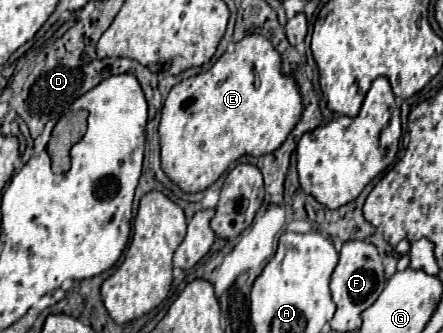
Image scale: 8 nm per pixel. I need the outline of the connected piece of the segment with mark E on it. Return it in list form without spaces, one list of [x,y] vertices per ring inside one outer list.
[[[249,34],[245,36],[241,42],[237,42],[235,50],[233,52],[225,52],[207,72],[203,74],[197,74],[197,76],[191,76],[191,78],[185,78],[181,80],[177,86],[171,88],[169,96],[165,98],[165,104],[163,104],[163,116],[161,116],[161,124],[159,124],[159,142],[161,142],[161,168],[163,172],[183,190],[183,192],[203,192],[205,188],[209,188],[235,160],[239,160],[241,156],[263,156],[263,154],[269,154],[273,150],[277,150],[285,138],[291,134],[291,130],[295,128],[297,120],[301,120],[301,112],[303,112],[303,100],[301,100],[301,92],[297,88],[297,82],[293,80],[293,76],[289,74],[283,74],[281,70],[281,56],[279,52],[273,48],[273,44],[261,36],[261,34]]]

